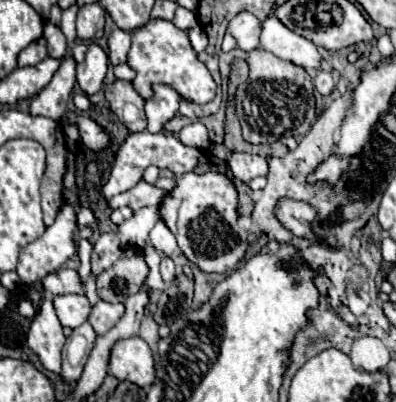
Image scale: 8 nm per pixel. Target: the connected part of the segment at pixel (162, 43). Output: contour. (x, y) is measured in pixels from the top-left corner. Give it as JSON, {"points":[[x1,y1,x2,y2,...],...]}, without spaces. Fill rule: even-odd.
{"points":[[152,19,144,27,136,29,132,33,132,49,128,53,128,65,136,71,136,79,132,85,136,91,148,99,152,95,152,83,166,83,178,89,182,99,194,101,194,103,208,103,214,99,216,83,206,69,204,63,198,61,186,31,172,25,172,21,164,19]]}

